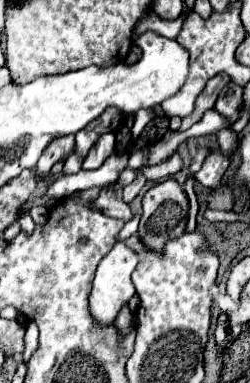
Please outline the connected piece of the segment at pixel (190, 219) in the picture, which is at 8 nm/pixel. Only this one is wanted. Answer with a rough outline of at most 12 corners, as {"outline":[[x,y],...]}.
{"outline":[[194,177],[186,181],[186,195],[190,205],[186,233],[195,230],[199,201],[194,189]]}

